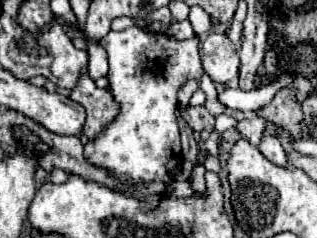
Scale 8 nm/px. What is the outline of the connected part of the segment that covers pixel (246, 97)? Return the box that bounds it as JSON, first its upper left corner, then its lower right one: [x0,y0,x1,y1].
[218,76,292,112]

